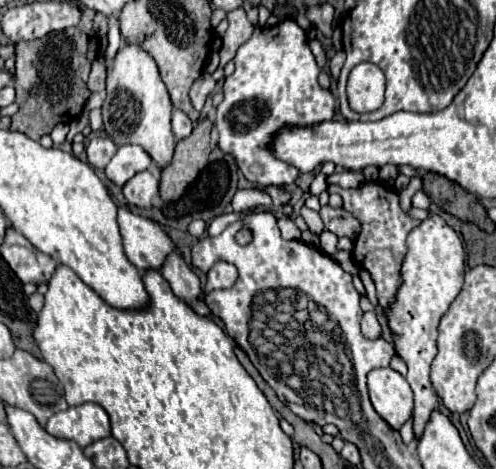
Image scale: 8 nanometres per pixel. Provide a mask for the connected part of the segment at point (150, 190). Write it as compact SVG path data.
M148 170L134 174L122 188L126 200L138 208L148 208L158 194L158 178Z

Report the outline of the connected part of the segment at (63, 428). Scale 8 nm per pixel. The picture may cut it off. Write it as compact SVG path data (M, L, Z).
M88 402L54 414L46 424L46 432L56 438L74 440L80 448L86 448L94 440L110 436L110 420L102 406Z

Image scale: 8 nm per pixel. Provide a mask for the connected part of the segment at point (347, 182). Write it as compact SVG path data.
M344 170L341 173L333 173L332 176L326 178L328 184L337 182L344 189L358 188L365 183L365 178L362 172Z

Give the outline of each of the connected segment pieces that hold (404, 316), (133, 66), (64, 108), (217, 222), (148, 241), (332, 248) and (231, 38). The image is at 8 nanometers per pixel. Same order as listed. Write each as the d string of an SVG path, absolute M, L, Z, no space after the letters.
M428 214L410 234L408 234L408 254L402 266L402 286L398 290L396 302L388 310L388 324L394 332L396 354L408 364L406 380L414 392L414 434L422 434L430 412L438 406L438 396L430 382L430 364L436 356L436 336L438 322L450 308L452 300L458 296L464 282L466 252L460 236L438 216Z
M124 44L112 60L106 78L106 100L102 106L104 130L118 144L140 144L150 152L154 164L162 168L166 160L170 160L170 152L174 152L174 134L170 128L172 102L158 72L154 58L142 50L140 44Z
M80 8L80 12L82 18L74 28L18 44L14 88L20 110L12 116L10 128L28 134L32 140L40 140L44 134L50 134L58 122L72 122L82 112L84 102L90 96L86 76L98 56L98 34L92 28L94 10Z
M242 212L242 213L224 213L216 218L214 218L211 223L207 226L207 233L210 236L217 236L221 234L229 224L242 220L250 214L251 212Z
M118 206L118 226L126 258L138 270L158 270L162 256L166 256L170 244L174 244L168 234L156 222L132 214L126 206Z
M322 232L320 234L320 250L328 256L336 254L336 244L338 244L338 236L334 236L332 232Z
M236 8L236 10L230 10L228 12L228 30L224 34L224 46L220 50L220 68L226 66L226 62L230 62L238 50L240 44L244 44L250 36L252 36L252 24L248 22L246 18L246 12L244 8Z

